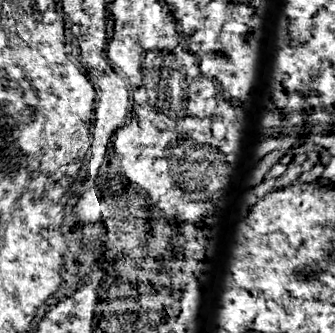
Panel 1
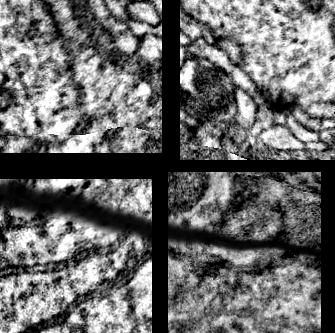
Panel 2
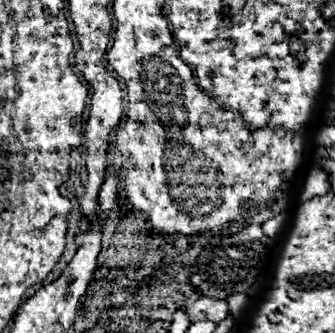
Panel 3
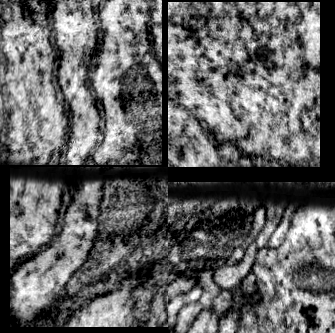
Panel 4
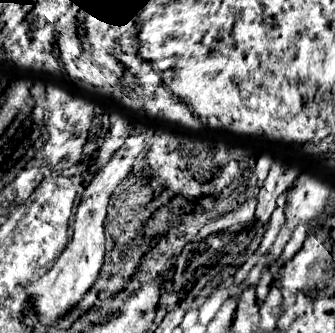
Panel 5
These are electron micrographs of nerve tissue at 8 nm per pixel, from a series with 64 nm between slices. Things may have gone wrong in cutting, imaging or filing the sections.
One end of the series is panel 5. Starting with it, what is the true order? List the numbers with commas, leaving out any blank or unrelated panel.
5, 4, 3, 1, 2

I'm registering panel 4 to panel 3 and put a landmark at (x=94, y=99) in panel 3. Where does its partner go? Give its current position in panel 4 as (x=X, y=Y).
(x=72, y=131)

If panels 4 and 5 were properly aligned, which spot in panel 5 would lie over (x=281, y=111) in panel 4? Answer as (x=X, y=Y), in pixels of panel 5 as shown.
(x=276, y=95)

